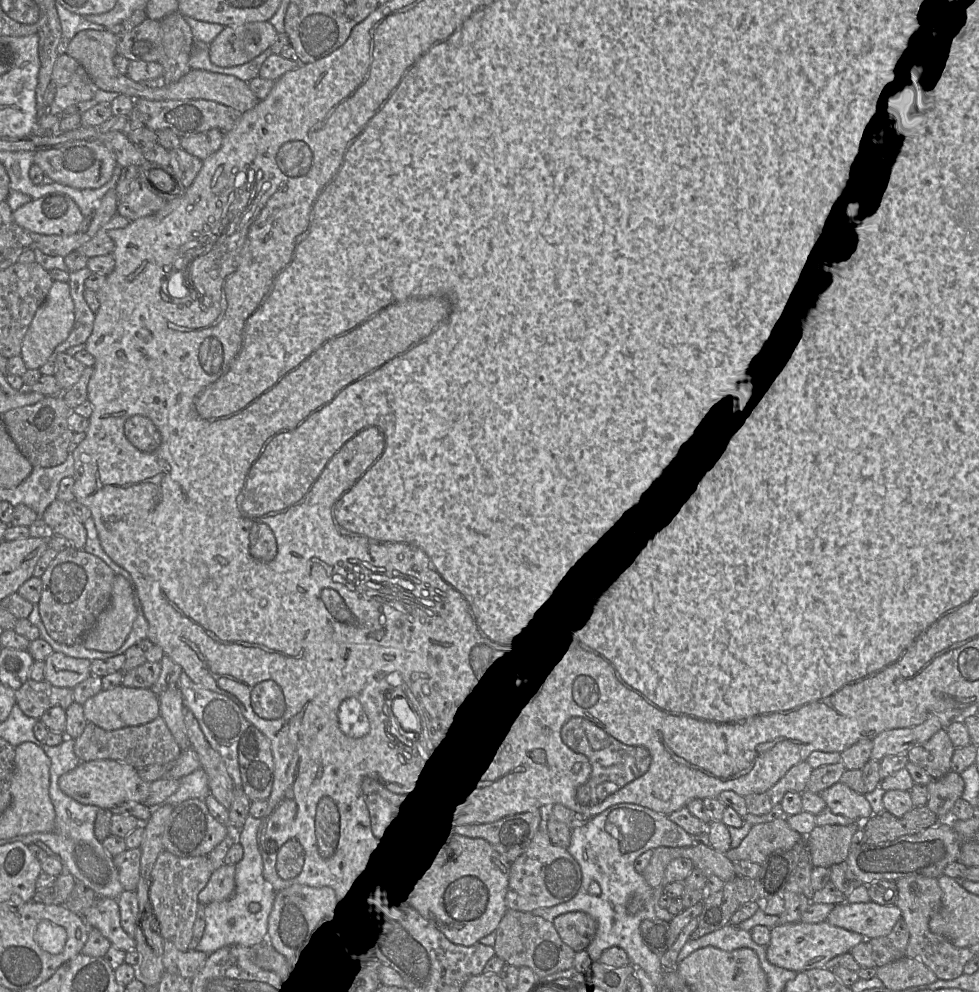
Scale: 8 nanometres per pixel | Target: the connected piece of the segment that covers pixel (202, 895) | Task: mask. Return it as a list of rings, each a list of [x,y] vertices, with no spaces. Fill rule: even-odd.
[[[223,864],[211,873],[208,883],[198,895],[199,903],[207,905],[227,900],[235,891],[235,865]]]

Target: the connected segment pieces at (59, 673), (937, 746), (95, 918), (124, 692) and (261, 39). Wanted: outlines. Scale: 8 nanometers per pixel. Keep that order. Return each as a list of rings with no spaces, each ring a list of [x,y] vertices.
[[[54,651],[45,660],[44,680],[56,687],[73,689],[91,676],[90,665],[88,659],[74,658]]]
[[[943,728],[925,743],[910,749],[907,757],[909,762],[938,779],[951,771],[951,759],[955,748],[946,729]]]
[[[97,897],[83,917],[91,928],[99,930],[115,948],[125,952],[135,949],[135,940],[121,926],[117,899]]]
[[[122,685],[100,691],[87,699],[82,706],[86,720],[107,731],[146,724],[160,716],[158,696],[151,689]]]
[[[269,21],[225,26],[209,45],[209,57],[220,67],[245,64],[274,42],[278,32]]]

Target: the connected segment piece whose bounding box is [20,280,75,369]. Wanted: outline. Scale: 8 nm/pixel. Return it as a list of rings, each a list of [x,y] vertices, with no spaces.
[[[53,280],[48,296],[36,311],[22,342],[20,356],[27,369],[40,369],[50,359],[55,348],[68,337],[74,318],[74,301],[68,282]]]

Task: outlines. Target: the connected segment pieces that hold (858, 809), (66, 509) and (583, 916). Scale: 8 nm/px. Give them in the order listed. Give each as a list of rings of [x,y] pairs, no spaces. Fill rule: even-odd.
[[[841,781],[820,793],[829,810],[854,822],[864,822],[873,815],[869,801]]]
[[[54,500],[44,511],[41,519],[55,535],[65,537],[73,548],[83,550],[87,540],[84,524],[74,515],[68,503]]]
[[[582,911],[563,913],[552,923],[562,941],[575,952],[587,949],[597,931],[596,920]]]

